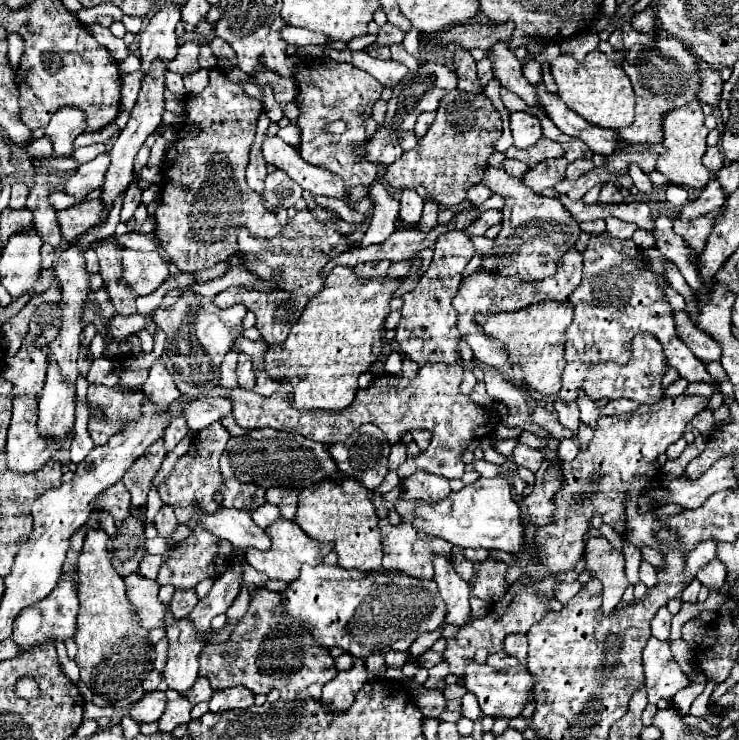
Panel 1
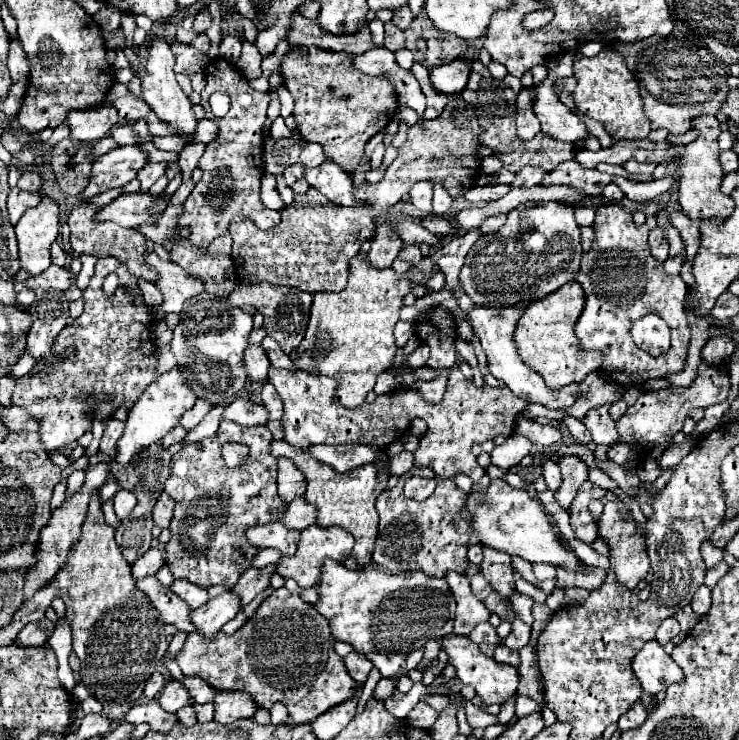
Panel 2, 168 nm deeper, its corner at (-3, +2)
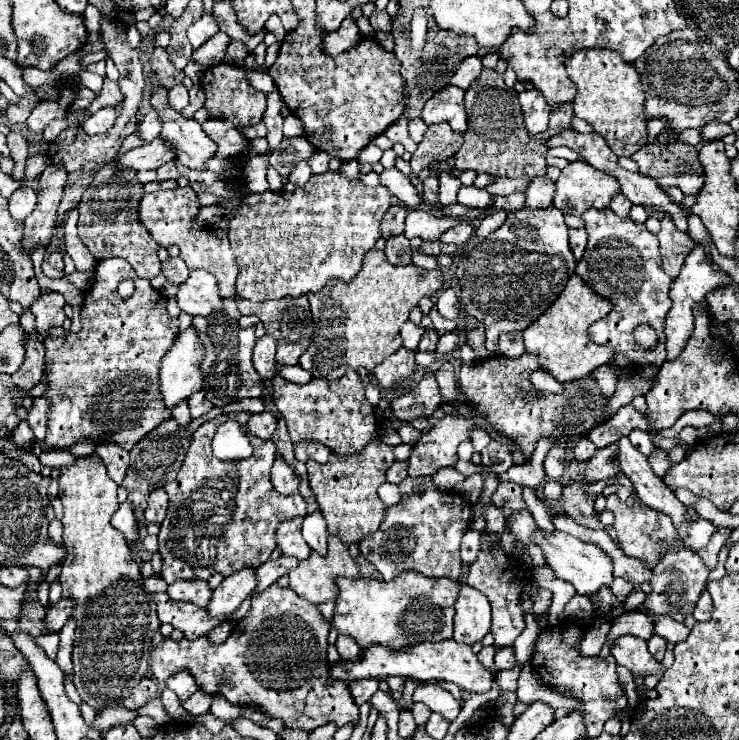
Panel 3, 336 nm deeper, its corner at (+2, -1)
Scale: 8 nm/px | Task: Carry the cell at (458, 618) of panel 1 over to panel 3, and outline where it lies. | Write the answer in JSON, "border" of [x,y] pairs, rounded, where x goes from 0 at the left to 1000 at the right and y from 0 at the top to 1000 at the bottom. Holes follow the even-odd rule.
{"border":[[[621,789],[621,805],[616,814],[616,857],[613,862],[627,870],[654,865],[664,849],[664,816],[662,811],[635,789]]]}

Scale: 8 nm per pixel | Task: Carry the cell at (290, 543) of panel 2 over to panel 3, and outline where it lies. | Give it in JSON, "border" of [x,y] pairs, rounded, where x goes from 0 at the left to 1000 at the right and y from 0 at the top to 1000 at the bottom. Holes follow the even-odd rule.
{"border":[[[407,700],[388,703],[386,708],[375,711],[375,741],[386,751],[402,751],[405,757],[413,757],[421,749],[421,741],[407,724]]]}

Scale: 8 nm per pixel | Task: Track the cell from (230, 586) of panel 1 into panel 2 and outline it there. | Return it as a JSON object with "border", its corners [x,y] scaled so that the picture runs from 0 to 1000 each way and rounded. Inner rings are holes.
{"border":[[[363,764],[355,769],[338,766],[333,774],[327,774],[327,780],[322,782],[322,791],[317,791],[317,801],[327,807],[327,820],[336,818],[360,793],[365,793],[365,780],[371,774],[373,774],[373,764]]]}

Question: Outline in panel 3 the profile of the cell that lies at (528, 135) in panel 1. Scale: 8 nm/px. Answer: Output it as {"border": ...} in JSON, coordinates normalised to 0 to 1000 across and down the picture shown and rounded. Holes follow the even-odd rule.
{"border":[[[708,122],[702,127],[702,138],[705,138],[705,149],[708,149],[708,159],[710,159],[710,173],[716,181],[732,181],[740,176],[743,168],[743,141],[737,138],[737,132],[732,130],[729,122]]]}

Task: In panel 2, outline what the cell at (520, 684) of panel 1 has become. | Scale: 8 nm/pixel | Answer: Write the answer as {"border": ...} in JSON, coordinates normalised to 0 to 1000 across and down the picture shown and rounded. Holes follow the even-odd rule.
{"border":[[[604,858],[598,864],[598,877],[606,885],[606,896],[617,901],[617,912],[628,926],[639,926],[644,936],[652,942],[655,950],[668,953],[668,950],[685,950],[690,942],[698,939],[701,928],[701,904],[693,899],[679,899],[671,896],[666,888],[658,888],[641,866],[636,866],[628,858]]]}

